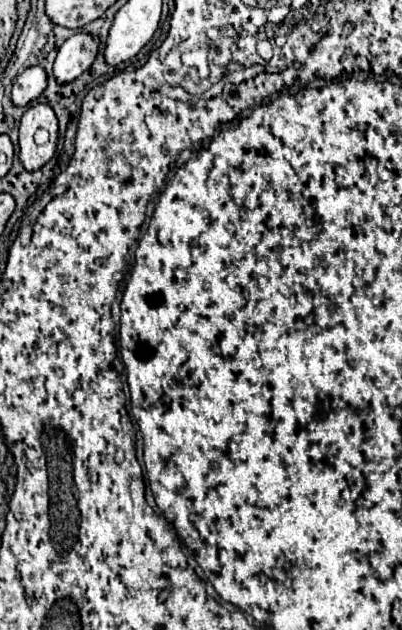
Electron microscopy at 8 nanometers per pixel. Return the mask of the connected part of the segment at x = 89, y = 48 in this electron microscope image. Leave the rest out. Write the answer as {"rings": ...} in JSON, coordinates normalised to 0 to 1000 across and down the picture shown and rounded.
{"rings":[[[189,52],[164,62],[134,97],[134,125],[144,135],[179,132],[199,122],[244,87],[244,62],[219,52]]]}

